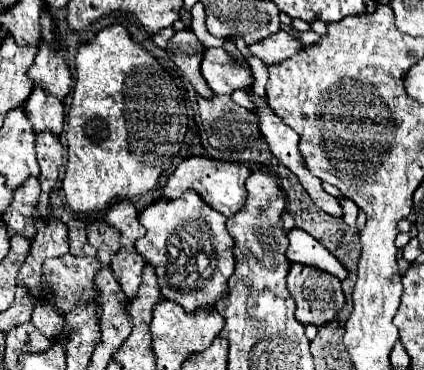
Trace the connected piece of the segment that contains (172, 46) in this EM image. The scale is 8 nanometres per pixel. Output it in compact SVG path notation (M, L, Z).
M192 30L176 32L174 38L170 38L166 46L166 52L174 60L174 64L188 76L196 92L204 98L212 98L214 92L200 74L200 58L204 58L204 50L206 46L198 40L198 36Z

